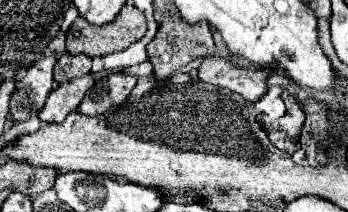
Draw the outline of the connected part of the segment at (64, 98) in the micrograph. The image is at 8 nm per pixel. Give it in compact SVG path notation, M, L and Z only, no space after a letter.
M86 74L82 78L70 80L60 84L58 88L54 88L44 104L44 108L38 112L38 118L42 122L52 122L52 124L60 124L64 122L64 118L76 110L80 106L80 100L84 98L86 90L94 84L94 76Z

